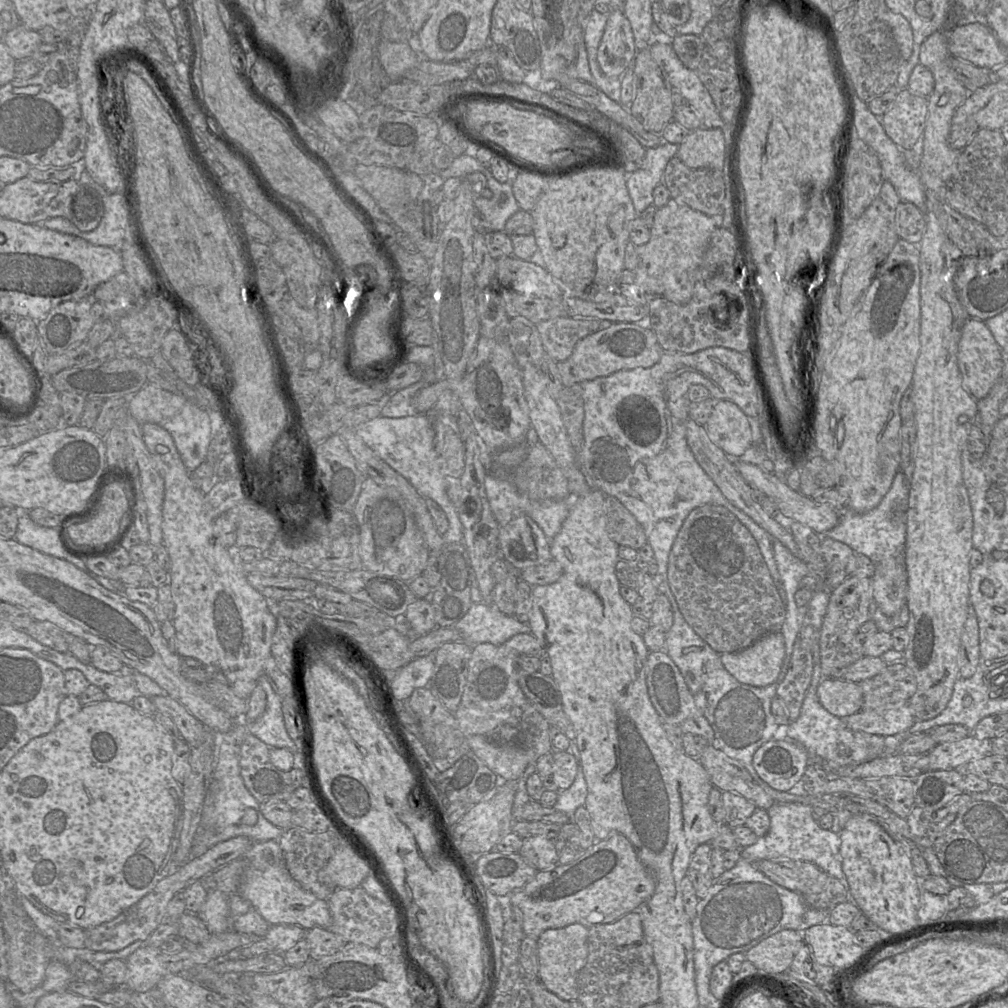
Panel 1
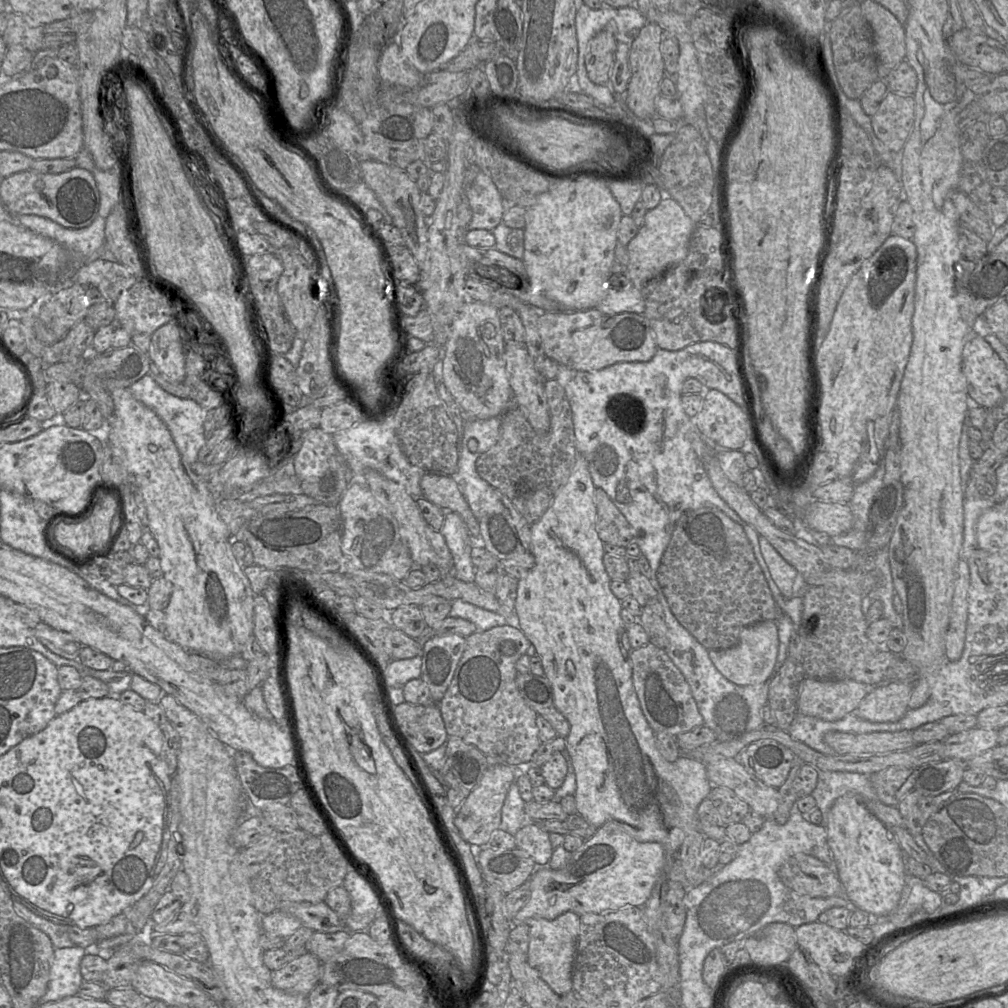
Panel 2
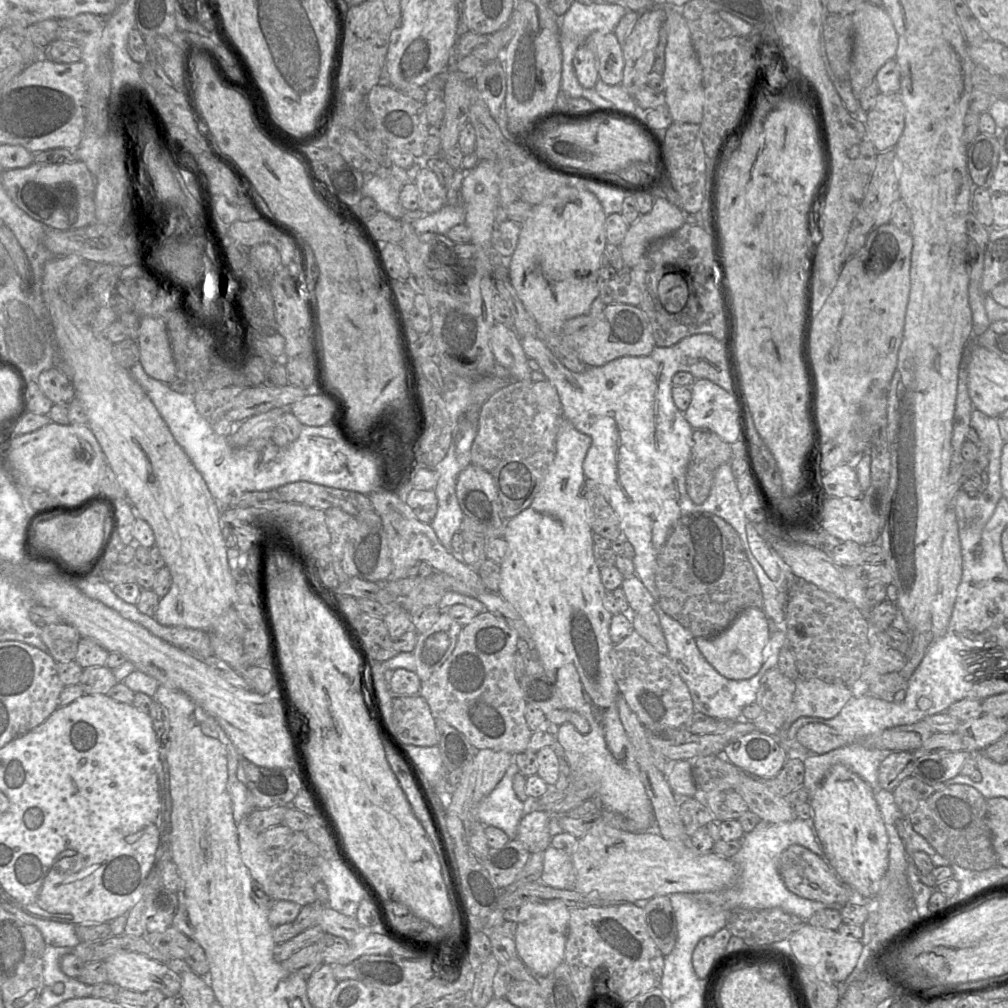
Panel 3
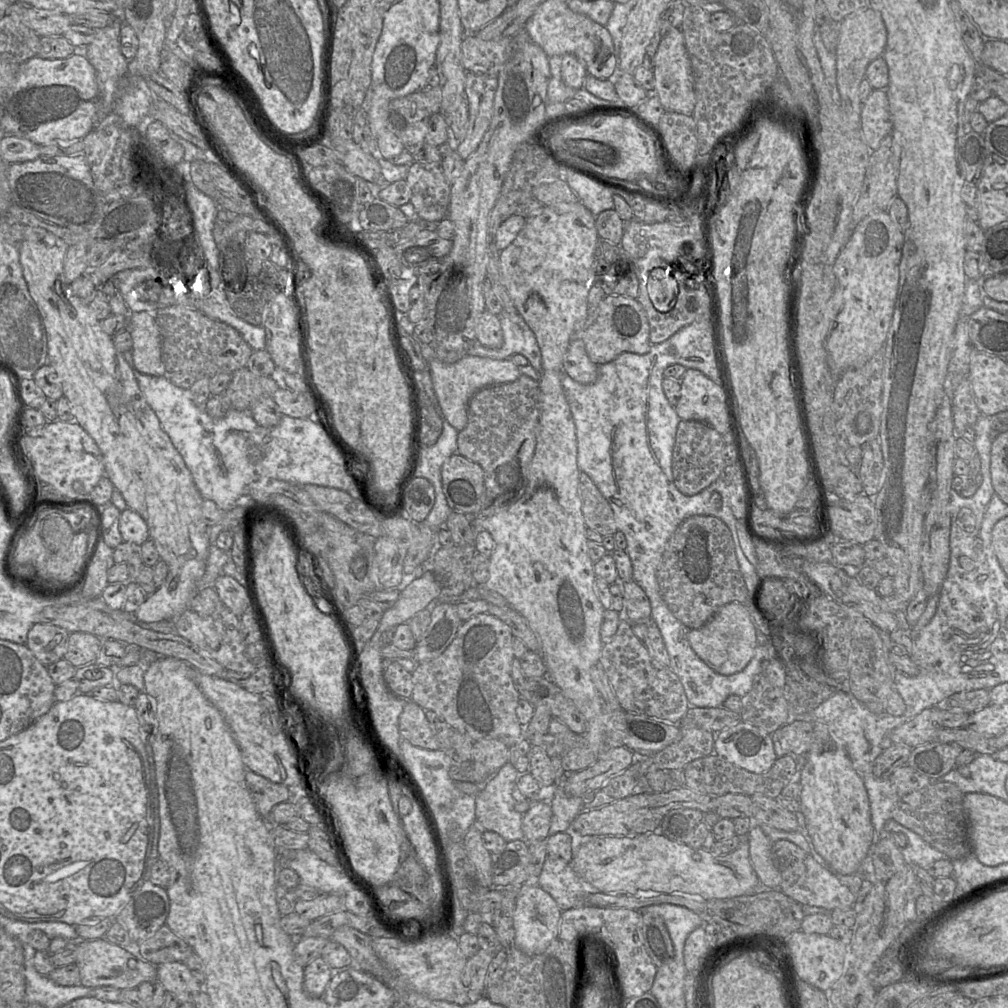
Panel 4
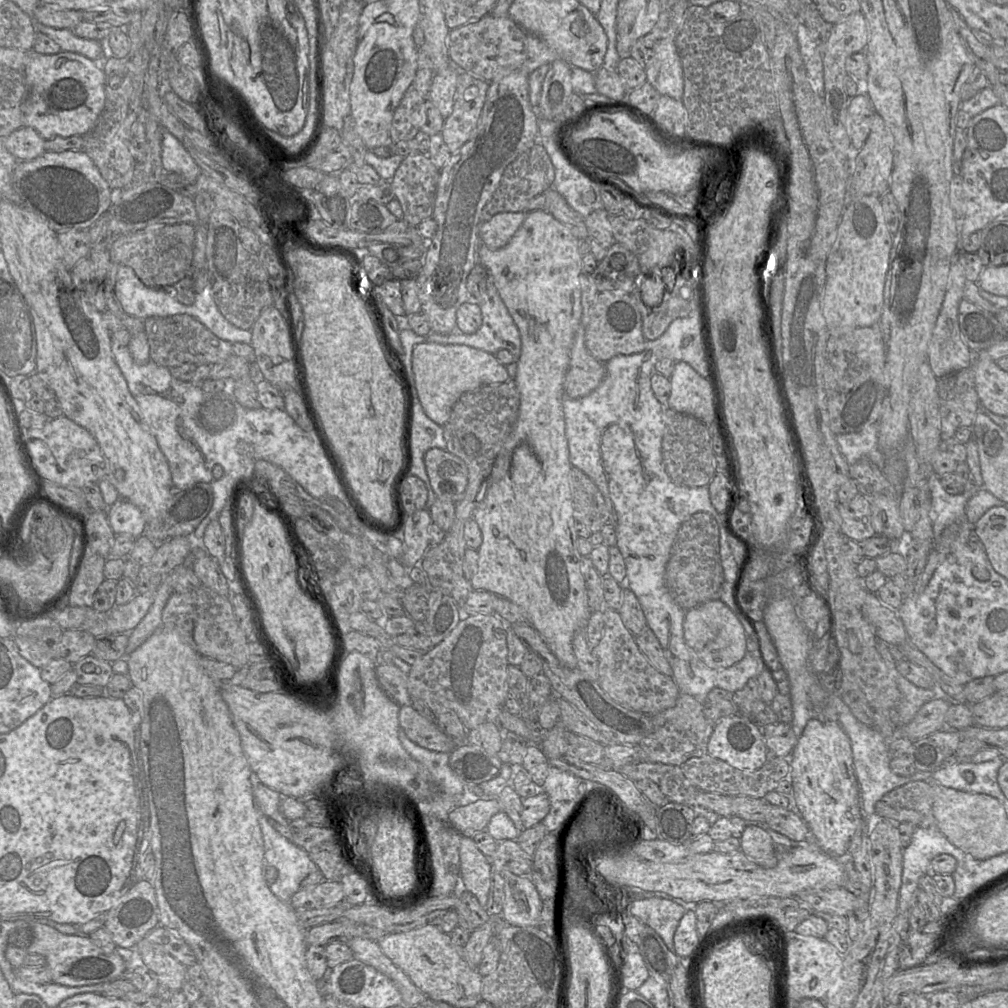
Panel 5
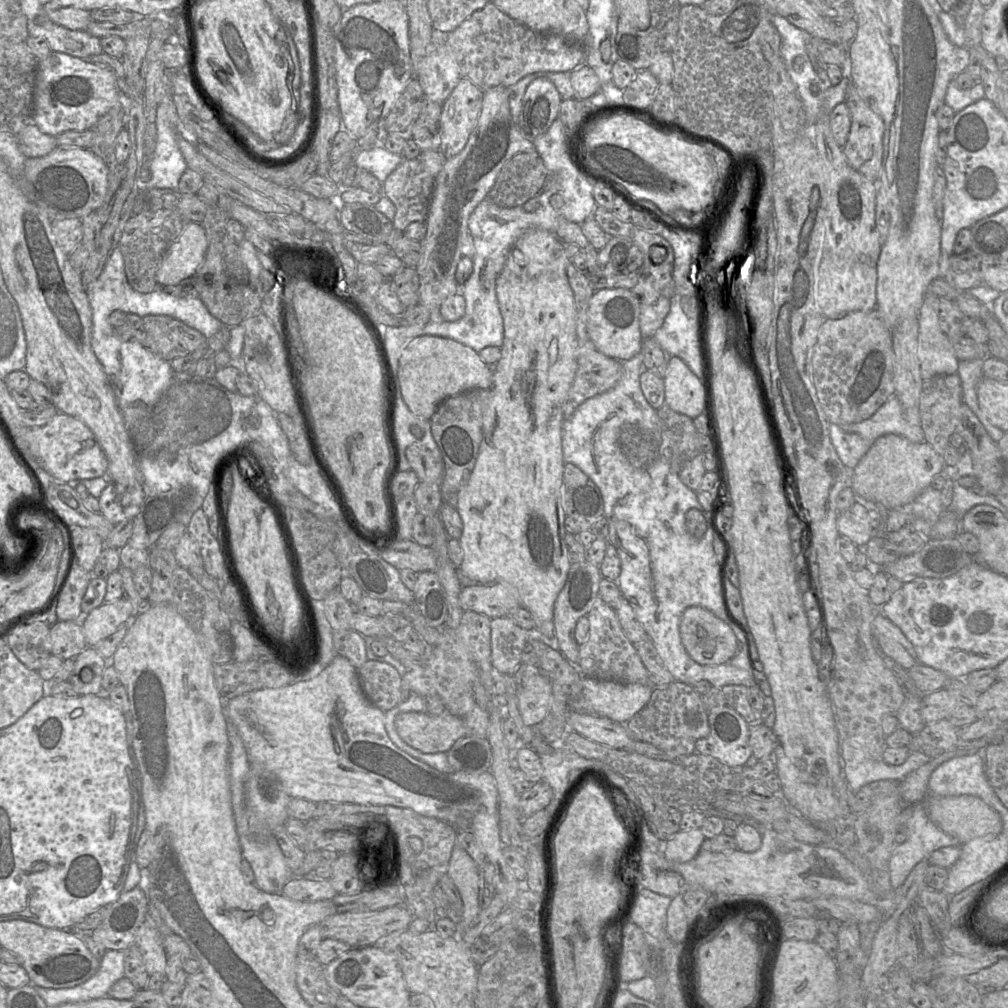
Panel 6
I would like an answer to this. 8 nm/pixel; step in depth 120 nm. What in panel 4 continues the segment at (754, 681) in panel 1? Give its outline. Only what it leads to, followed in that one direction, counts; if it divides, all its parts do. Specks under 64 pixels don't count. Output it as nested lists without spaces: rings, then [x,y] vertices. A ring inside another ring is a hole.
[[[740,602],[722,606],[702,627],[690,629],[688,640],[696,655],[721,675],[742,671],[754,656],[757,645],[755,625],[748,608]]]

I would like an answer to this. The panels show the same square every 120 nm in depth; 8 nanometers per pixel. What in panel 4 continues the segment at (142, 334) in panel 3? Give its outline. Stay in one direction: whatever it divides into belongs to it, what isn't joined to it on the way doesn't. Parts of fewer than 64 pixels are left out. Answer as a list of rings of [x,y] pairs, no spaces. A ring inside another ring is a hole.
[[[133,312],[128,320],[133,340],[132,357],[135,368],[147,375],[165,376],[159,329],[152,312]]]

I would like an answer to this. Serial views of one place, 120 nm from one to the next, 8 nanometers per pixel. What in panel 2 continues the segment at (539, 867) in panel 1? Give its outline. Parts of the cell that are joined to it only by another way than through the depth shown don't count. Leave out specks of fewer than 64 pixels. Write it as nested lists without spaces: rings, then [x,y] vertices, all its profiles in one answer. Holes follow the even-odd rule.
[[[530,821],[515,834],[515,841],[516,847],[526,852],[538,867],[548,867],[553,852],[548,832]]]

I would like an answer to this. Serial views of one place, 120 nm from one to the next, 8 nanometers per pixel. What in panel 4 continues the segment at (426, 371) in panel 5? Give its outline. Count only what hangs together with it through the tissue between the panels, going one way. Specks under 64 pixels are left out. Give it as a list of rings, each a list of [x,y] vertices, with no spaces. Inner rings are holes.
[[[469,354],[454,363],[432,359],[429,362],[428,374],[444,419],[458,431],[467,425],[467,407],[473,394],[487,386],[513,382],[521,375],[518,366],[509,359],[492,359]]]

